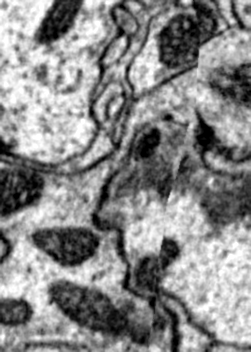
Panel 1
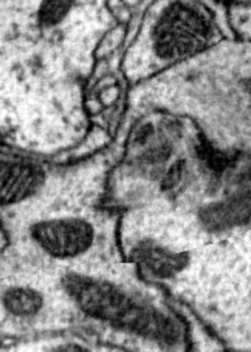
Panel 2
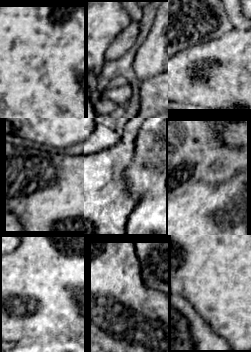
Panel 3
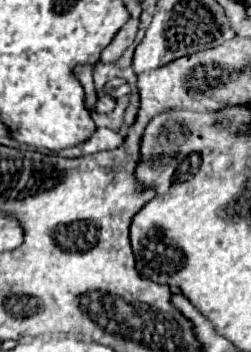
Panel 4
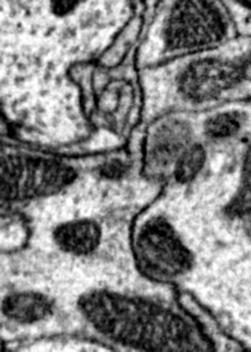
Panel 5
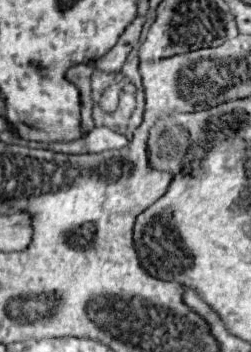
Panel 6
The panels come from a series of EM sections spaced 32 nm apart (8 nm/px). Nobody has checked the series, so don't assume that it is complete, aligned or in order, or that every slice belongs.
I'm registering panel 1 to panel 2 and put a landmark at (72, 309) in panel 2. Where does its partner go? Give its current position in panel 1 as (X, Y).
(64, 321)

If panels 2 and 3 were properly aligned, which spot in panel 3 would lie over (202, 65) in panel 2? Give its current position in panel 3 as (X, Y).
(210, 55)

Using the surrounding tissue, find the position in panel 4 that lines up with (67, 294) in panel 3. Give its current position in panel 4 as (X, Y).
(65, 292)

